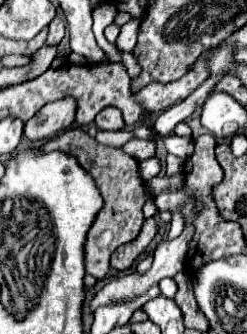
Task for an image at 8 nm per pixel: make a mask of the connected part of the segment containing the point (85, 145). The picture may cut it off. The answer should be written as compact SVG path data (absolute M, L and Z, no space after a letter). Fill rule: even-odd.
M68 128L66 132L62 132L54 140L50 140L42 150L44 152L62 150L62 152L78 158L82 168L86 168L94 176L94 180L102 192L102 198L106 200L106 206L94 220L94 224L90 228L90 236L86 240L86 272L96 276L98 280L102 280L112 270L112 266L110 266L112 252L118 246L132 242L140 234L142 224L146 220L142 214L142 206L148 200L148 190L144 186L144 180L138 174L138 162L136 162L136 158L128 156L122 148L100 144L80 128Z

